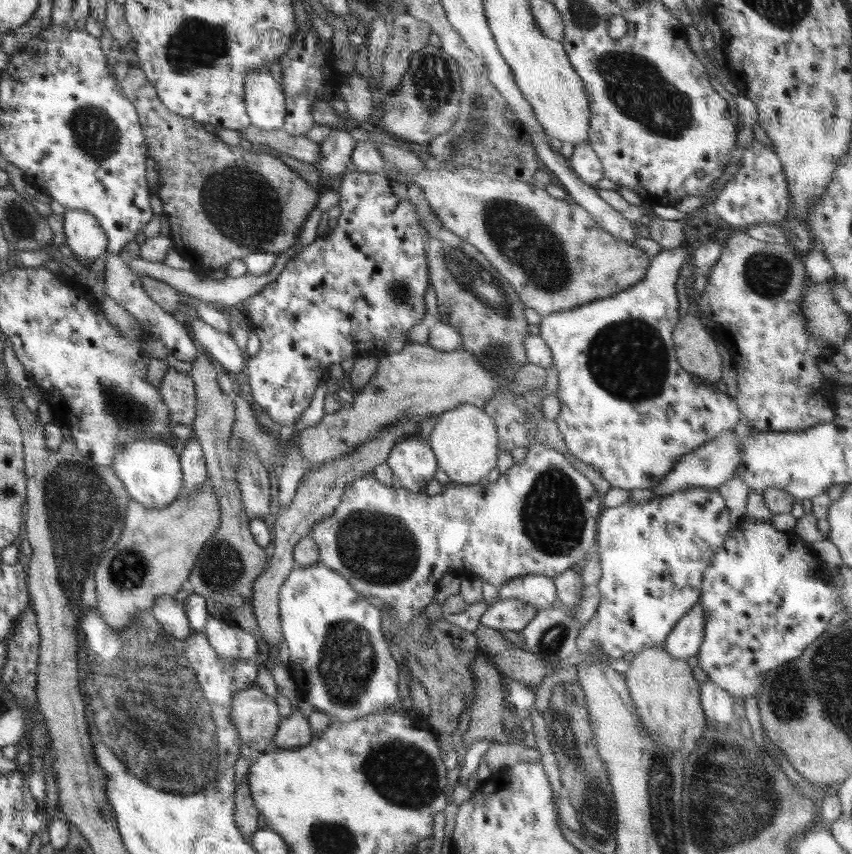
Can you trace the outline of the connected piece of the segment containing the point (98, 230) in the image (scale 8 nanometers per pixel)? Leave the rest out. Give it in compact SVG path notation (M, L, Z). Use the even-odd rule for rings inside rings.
M68 207L65 210L66 243L74 251L80 265L89 268L90 262L107 252L107 232L90 211Z

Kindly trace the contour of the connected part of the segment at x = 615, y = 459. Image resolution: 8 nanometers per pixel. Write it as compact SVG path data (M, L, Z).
M681 246L660 251L652 258L644 280L628 291L541 317L540 336L550 348L552 366L558 371L560 413L555 421L565 444L582 464L592 466L616 488L654 489L680 458L720 433L739 427L740 409L734 398L685 372L676 359L672 329L680 314L675 287L688 253Z

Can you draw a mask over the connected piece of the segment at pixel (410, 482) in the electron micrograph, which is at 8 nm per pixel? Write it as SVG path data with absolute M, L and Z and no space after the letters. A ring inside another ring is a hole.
M410 434L394 445L385 463L392 469L395 485L416 493L426 492L428 481L438 470L429 442L418 434Z

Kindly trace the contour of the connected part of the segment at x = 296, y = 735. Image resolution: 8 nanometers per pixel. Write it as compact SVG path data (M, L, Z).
M292 712L288 718L282 720L272 743L275 749L296 749L307 746L314 738L309 720L303 714Z

